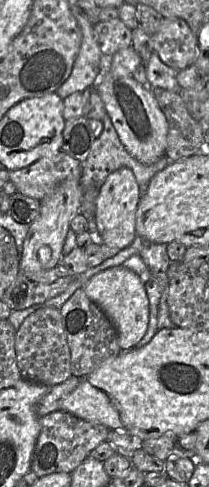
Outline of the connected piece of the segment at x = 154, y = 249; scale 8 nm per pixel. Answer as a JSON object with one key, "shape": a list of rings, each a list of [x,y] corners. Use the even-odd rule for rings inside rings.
{"shape":[[[145,241],[139,255],[151,272],[151,279],[145,283],[145,290],[149,300],[149,322],[144,337],[133,349],[149,343],[158,330],[161,292],[168,287],[168,269],[172,263],[167,254],[166,244]]]}

